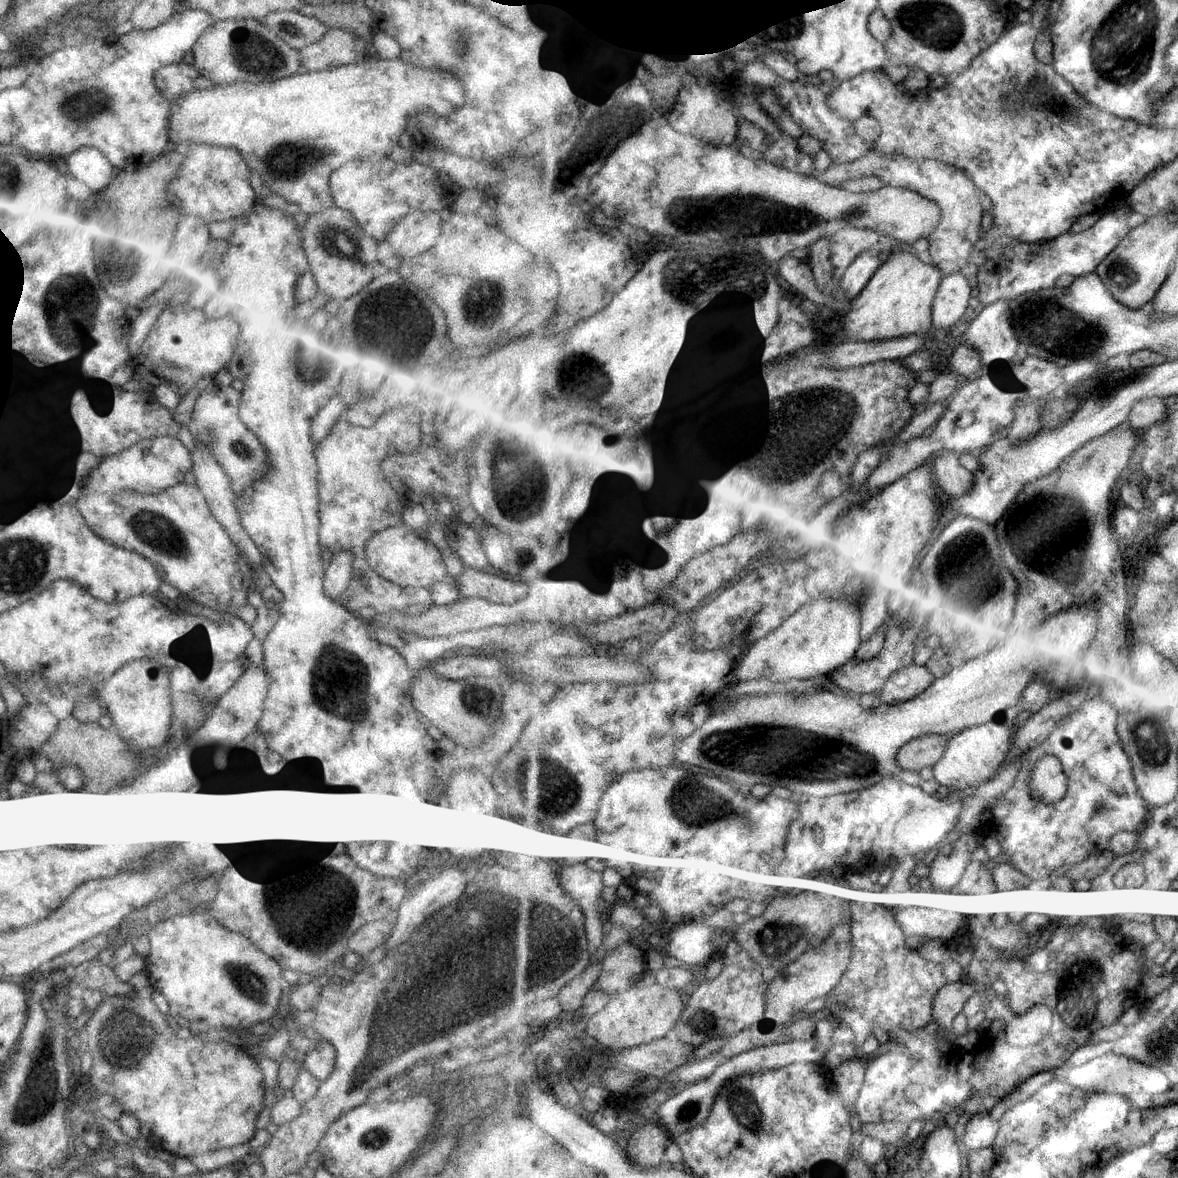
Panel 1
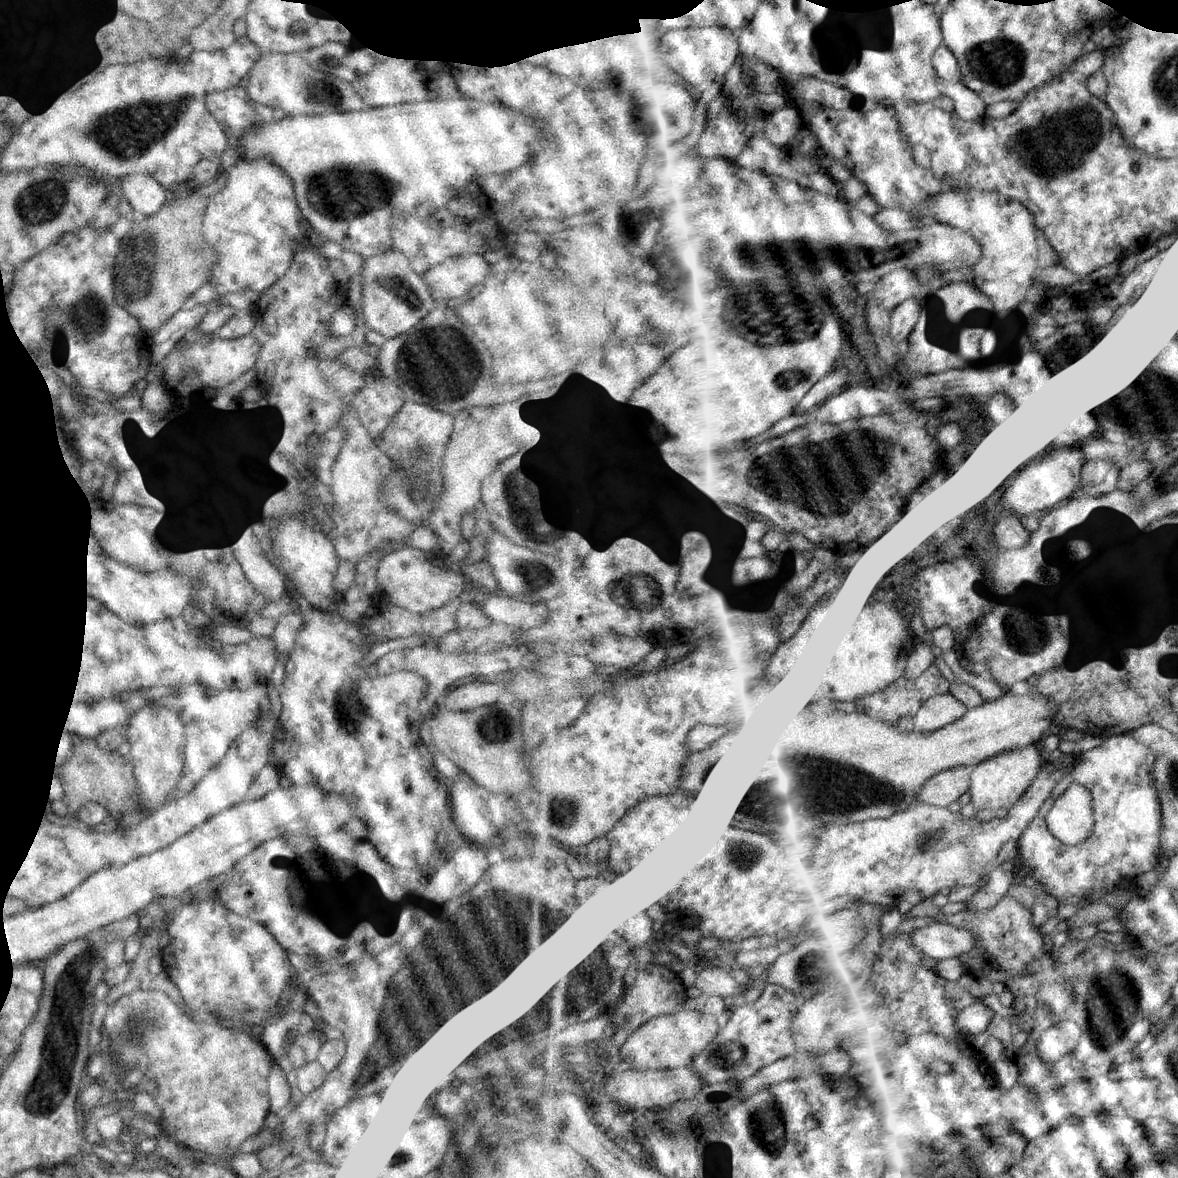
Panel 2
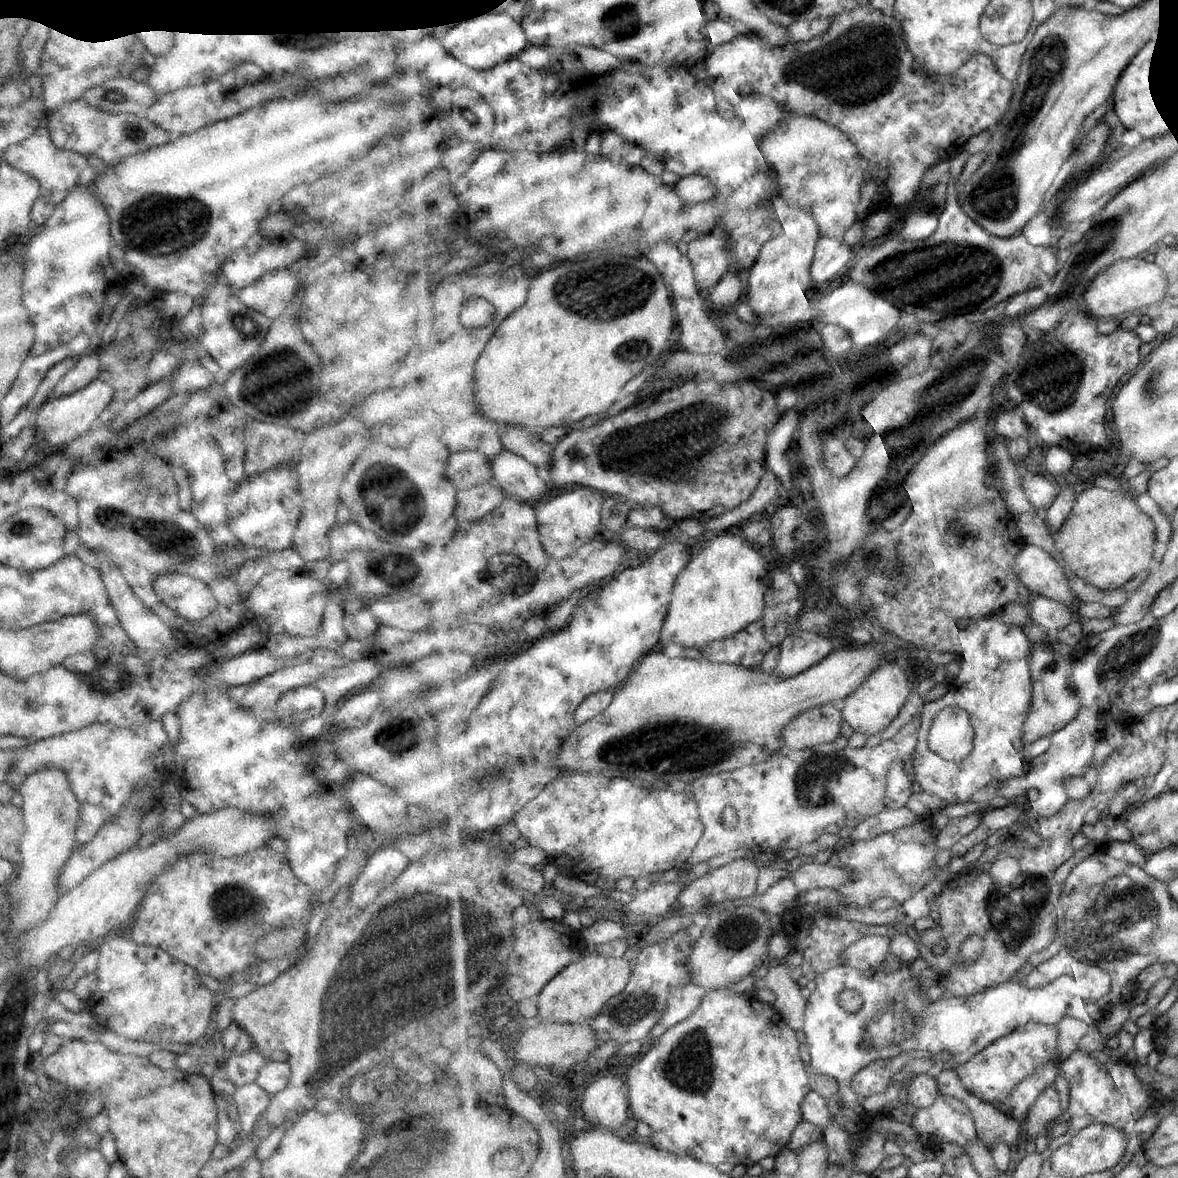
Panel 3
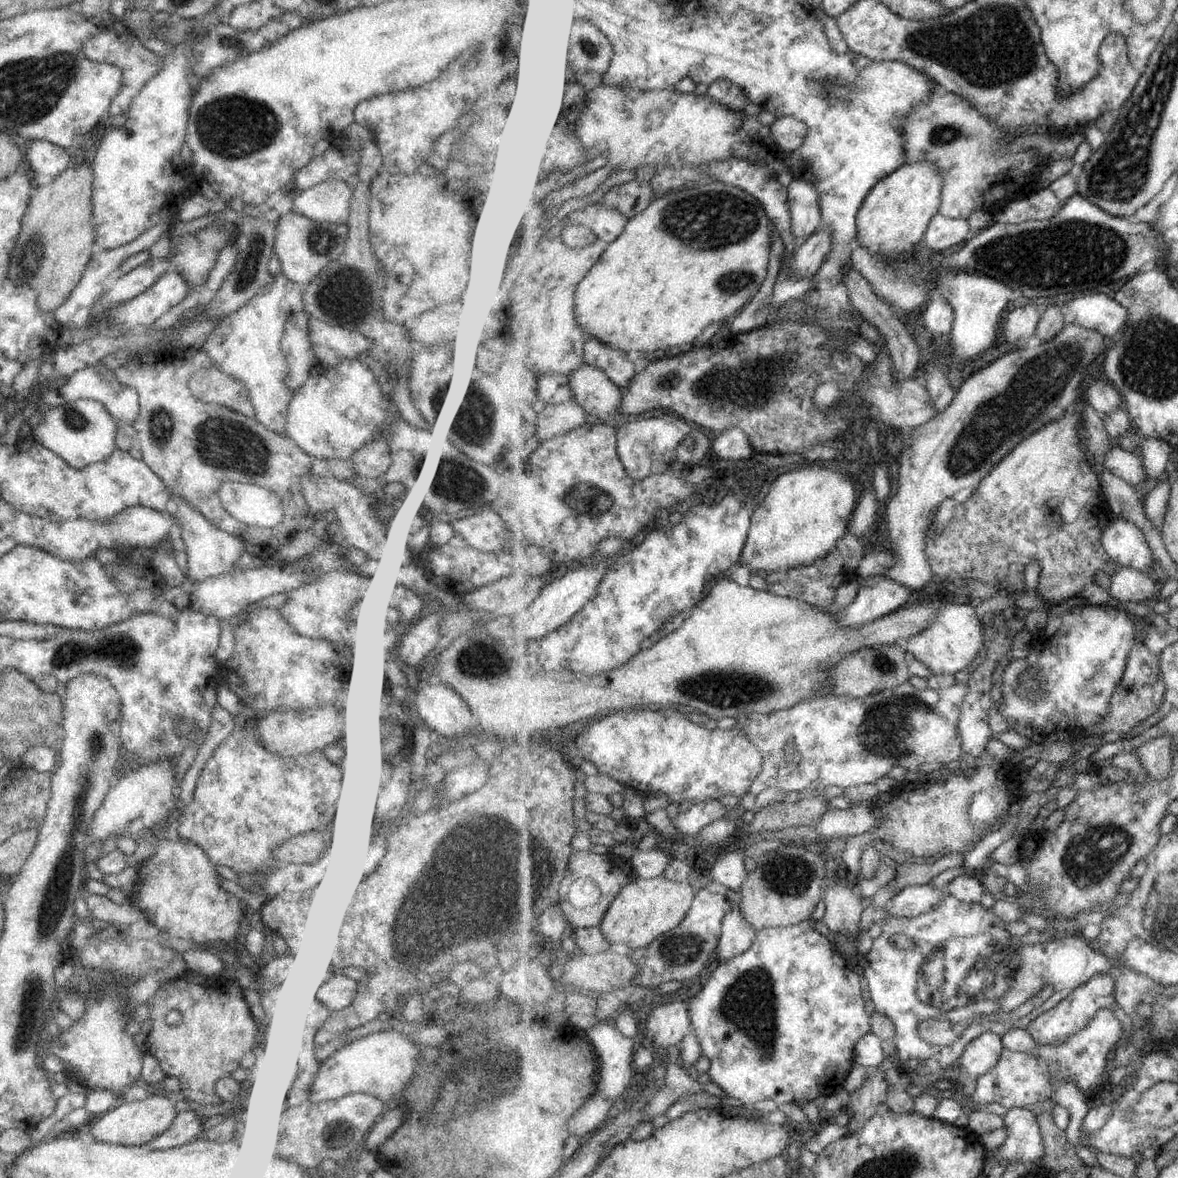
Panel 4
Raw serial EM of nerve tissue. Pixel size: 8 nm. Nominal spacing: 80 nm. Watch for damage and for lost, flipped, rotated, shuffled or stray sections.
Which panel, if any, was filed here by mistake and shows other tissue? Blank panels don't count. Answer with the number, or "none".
none

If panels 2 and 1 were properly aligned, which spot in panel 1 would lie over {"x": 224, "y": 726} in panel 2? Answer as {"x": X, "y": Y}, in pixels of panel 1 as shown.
{"x": 206, "y": 695}

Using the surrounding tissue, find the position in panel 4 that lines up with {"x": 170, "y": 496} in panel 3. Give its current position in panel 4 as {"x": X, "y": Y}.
{"x": 234, "y": 398}

